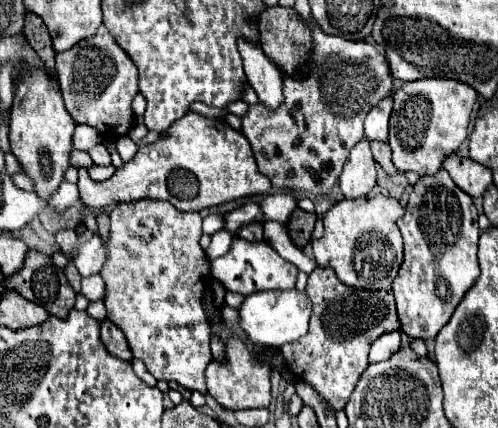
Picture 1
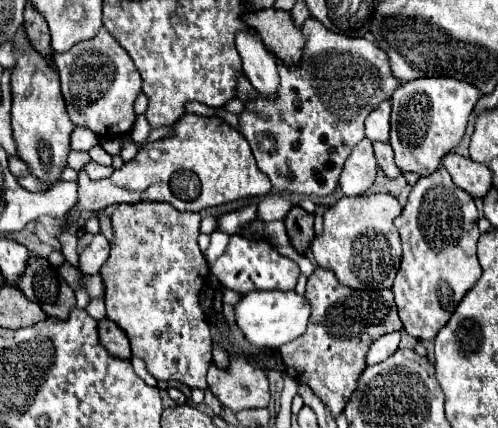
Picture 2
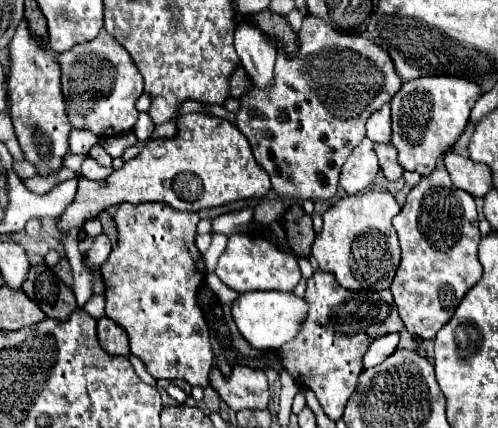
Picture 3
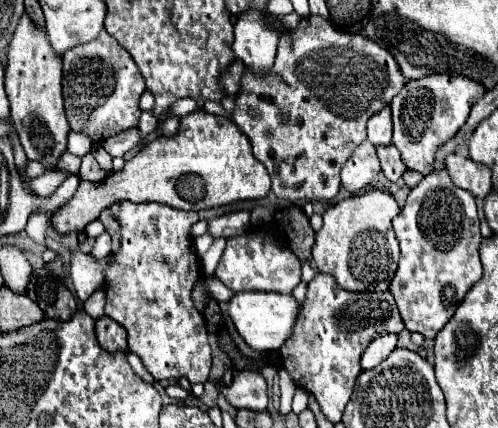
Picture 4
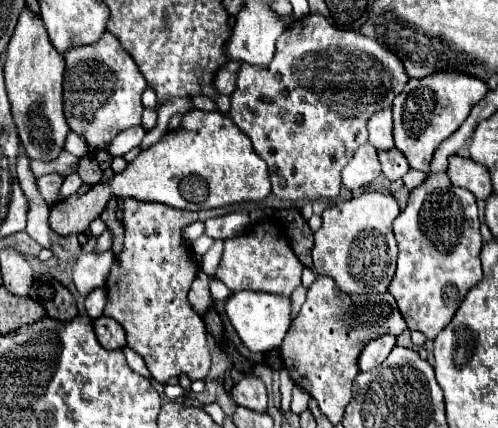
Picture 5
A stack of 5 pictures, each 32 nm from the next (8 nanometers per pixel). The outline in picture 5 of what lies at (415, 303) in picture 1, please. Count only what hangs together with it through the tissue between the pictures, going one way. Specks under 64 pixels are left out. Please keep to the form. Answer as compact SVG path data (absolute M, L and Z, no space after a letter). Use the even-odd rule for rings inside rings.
M446 174L428 176L420 188L410 192L408 206L394 220L394 236L398 242L398 266L388 292L396 298L398 308L410 330L420 330L422 334L426 334L426 338L436 338L442 332L442 328L450 324L468 290L482 280L482 238L476 198L472 192L452 186Z

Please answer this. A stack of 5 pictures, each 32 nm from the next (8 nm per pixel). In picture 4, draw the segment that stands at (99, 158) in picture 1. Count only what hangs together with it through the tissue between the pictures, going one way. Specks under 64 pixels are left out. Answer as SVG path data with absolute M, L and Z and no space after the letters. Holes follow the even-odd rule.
M93 146L91 150L92 155L97 160L101 168L105 170L112 170L113 158L100 146Z

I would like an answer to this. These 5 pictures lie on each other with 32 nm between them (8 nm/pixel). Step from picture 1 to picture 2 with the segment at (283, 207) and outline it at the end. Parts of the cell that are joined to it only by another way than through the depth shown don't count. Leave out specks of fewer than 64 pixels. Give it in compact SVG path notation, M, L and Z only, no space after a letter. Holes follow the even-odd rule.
M280 194L266 196L258 204L258 220L264 224L272 220L284 220L290 208L292 208L292 200L288 200L286 196L280 196Z

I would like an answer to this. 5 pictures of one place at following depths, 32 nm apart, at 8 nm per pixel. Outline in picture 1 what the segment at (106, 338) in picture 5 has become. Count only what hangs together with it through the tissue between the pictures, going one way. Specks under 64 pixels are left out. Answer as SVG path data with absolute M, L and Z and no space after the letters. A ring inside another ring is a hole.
M102 320L102 322L100 322L100 338L102 338L106 350L108 350L112 356L116 356L116 358L120 358L120 360L132 360L130 346L128 346L122 330L120 330L116 324L112 324L110 320Z

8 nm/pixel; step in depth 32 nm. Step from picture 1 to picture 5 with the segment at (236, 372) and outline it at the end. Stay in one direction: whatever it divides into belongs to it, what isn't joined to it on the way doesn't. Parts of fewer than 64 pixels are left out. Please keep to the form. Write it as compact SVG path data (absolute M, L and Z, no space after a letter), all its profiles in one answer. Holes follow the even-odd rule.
M244 376L230 392L234 402L238 406L250 408L254 412L266 412L268 410L268 394L260 378L256 376Z

